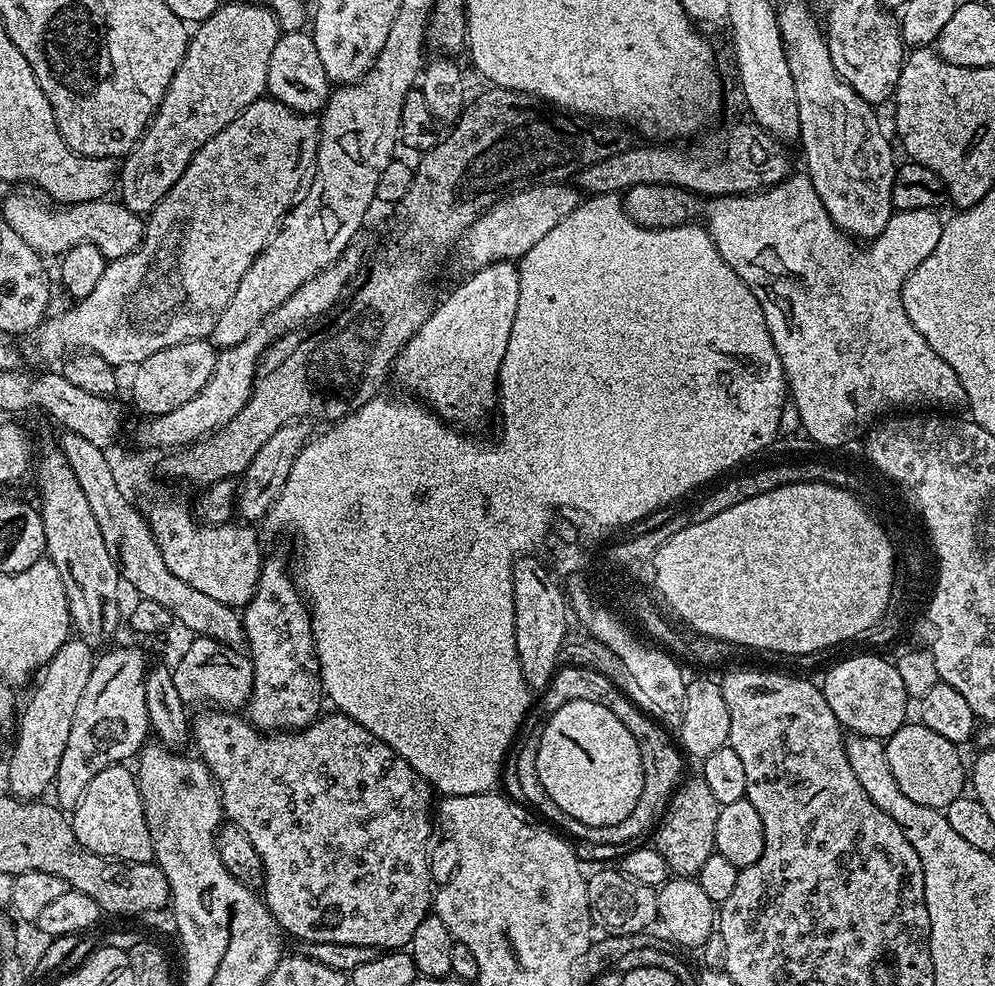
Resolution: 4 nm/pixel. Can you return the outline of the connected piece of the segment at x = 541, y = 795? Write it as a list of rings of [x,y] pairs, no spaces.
[[[530,734],[529,735],[529,747],[528,748],[523,747],[519,743],[517,743],[515,745],[514,751],[511,753],[511,755],[509,755],[507,757],[506,763],[503,765],[503,768],[502,768],[502,780],[503,780],[503,783],[505,785],[507,785],[507,784],[509,784],[509,782],[522,782],[522,788],[524,788],[524,792],[526,792],[526,794],[528,794],[528,796],[530,796],[530,798],[532,798],[532,800],[534,800],[534,802],[536,802],[536,804],[538,804],[538,806],[542,806],[542,818],[545,821],[547,821],[547,823],[549,825],[557,824],[557,826],[556,825],[552,825],[552,826],[555,826],[557,829],[559,829],[559,831],[561,833],[563,833],[563,835],[565,837],[571,838],[573,841],[576,841],[576,840],[585,840],[585,842],[588,843],[588,844],[628,844],[629,843],[628,845],[631,845],[633,842],[636,842],[636,841],[632,841],[631,842],[631,840],[638,839],[639,836],[642,835],[643,832],[647,830],[647,828],[648,828],[648,831],[649,830],[652,830],[652,829],[655,829],[656,825],[659,824],[659,822],[660,822],[660,817],[663,816],[665,810],[667,810],[668,803],[672,800],[672,795],[674,795],[674,793],[676,792],[676,789],[677,788],[675,786],[673,786],[672,784],[668,784],[668,780],[664,780],[664,784],[652,784],[652,780],[648,780],[648,784],[642,784],[642,794],[638,794],[638,802],[634,806],[634,810],[630,810],[630,814],[626,814],[626,818],[622,818],[622,822],[618,822],[614,826],[602,826],[601,828],[588,828],[582,822],[578,822],[578,818],[570,818],[570,814],[566,814],[566,810],[562,810],[558,806],[558,802],[554,802],[554,798],[550,798],[550,794],[546,794],[546,790],[544,789],[544,781],[543,780],[540,780],[538,778],[538,768],[532,768],[532,759],[534,759],[534,757],[536,756],[536,745],[537,745],[537,742],[538,742],[537,737],[535,735]]]

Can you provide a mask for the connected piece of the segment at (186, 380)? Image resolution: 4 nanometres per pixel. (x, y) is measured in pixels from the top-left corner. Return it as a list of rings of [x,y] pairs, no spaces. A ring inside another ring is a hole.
[[[207,339],[182,342],[178,346],[158,350],[158,354],[150,354],[150,358],[146,358],[141,364],[135,365],[133,371],[136,372],[132,376],[133,406],[138,411],[145,412],[145,417],[148,418],[170,414],[170,410],[178,410],[178,406],[190,402],[190,398],[194,398],[194,394],[198,394],[198,390],[202,390],[202,386],[206,386],[206,382],[210,382],[210,374],[214,374],[217,355],[216,345]]]

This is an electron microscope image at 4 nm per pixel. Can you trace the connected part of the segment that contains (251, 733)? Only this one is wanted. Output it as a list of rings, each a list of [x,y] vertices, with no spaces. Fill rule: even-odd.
[[[211,706],[191,717],[190,740],[203,760],[212,771],[212,776],[220,790],[220,804],[224,815],[236,825],[246,838],[250,838],[250,846],[258,850],[258,858],[262,858],[264,866],[264,886],[262,899],[268,905],[276,923],[285,933],[297,936],[300,942],[321,944],[322,942],[350,942],[350,946],[374,946],[381,950],[400,950],[414,938],[414,930],[430,914],[434,904],[434,883],[432,884],[432,864],[428,861],[428,843],[432,840],[432,820],[434,824],[434,789],[406,758],[402,758],[393,748],[386,746],[366,726],[358,726],[348,716],[333,711],[332,716],[321,715],[313,724],[299,730],[281,730],[265,734],[255,728],[251,719],[232,710],[221,710]]]

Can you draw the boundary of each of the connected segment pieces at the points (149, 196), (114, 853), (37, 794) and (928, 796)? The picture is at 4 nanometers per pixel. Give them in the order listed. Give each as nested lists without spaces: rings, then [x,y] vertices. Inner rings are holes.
[[[252,2],[252,4],[221,3],[220,8],[214,10],[210,18],[206,18],[206,22],[195,25],[186,54],[155,116],[148,123],[148,129],[140,135],[140,141],[133,146],[127,156],[123,157],[119,165],[119,199],[130,211],[141,214],[151,213],[156,204],[162,202],[162,198],[166,198],[174,182],[182,178],[186,166],[190,166],[197,150],[206,142],[210,142],[214,134],[221,132],[230,122],[234,122],[234,118],[238,118],[242,110],[246,110],[255,100],[265,95],[268,87],[266,70],[270,70],[270,50],[274,50],[274,42],[278,42],[280,33],[281,30],[274,14],[270,14],[270,10],[266,10],[258,2]]]
[[[124,764],[106,766],[106,770],[101,770],[90,781],[90,786],[86,786],[86,794],[82,798],[82,802],[71,813],[70,819],[78,842],[82,842],[82,846],[86,846],[86,850],[90,850],[94,854],[105,856],[107,860],[123,860],[126,864],[146,864],[153,859],[152,839],[144,817],[144,803],[140,797],[140,786],[133,769],[131,772]]]
[[[70,638],[48,661],[39,677],[40,685],[28,705],[23,705],[14,730],[16,745],[8,760],[7,791],[18,800],[40,800],[43,792],[53,787],[58,774],[58,762],[62,762],[62,750],[70,742],[70,726],[74,726],[74,710],[86,682],[90,680],[95,664],[95,651],[91,643],[83,638]]]
[[[905,722],[893,736],[887,737],[884,749],[894,782],[913,802],[943,810],[965,791],[966,764],[960,761],[961,749],[924,724]]]

